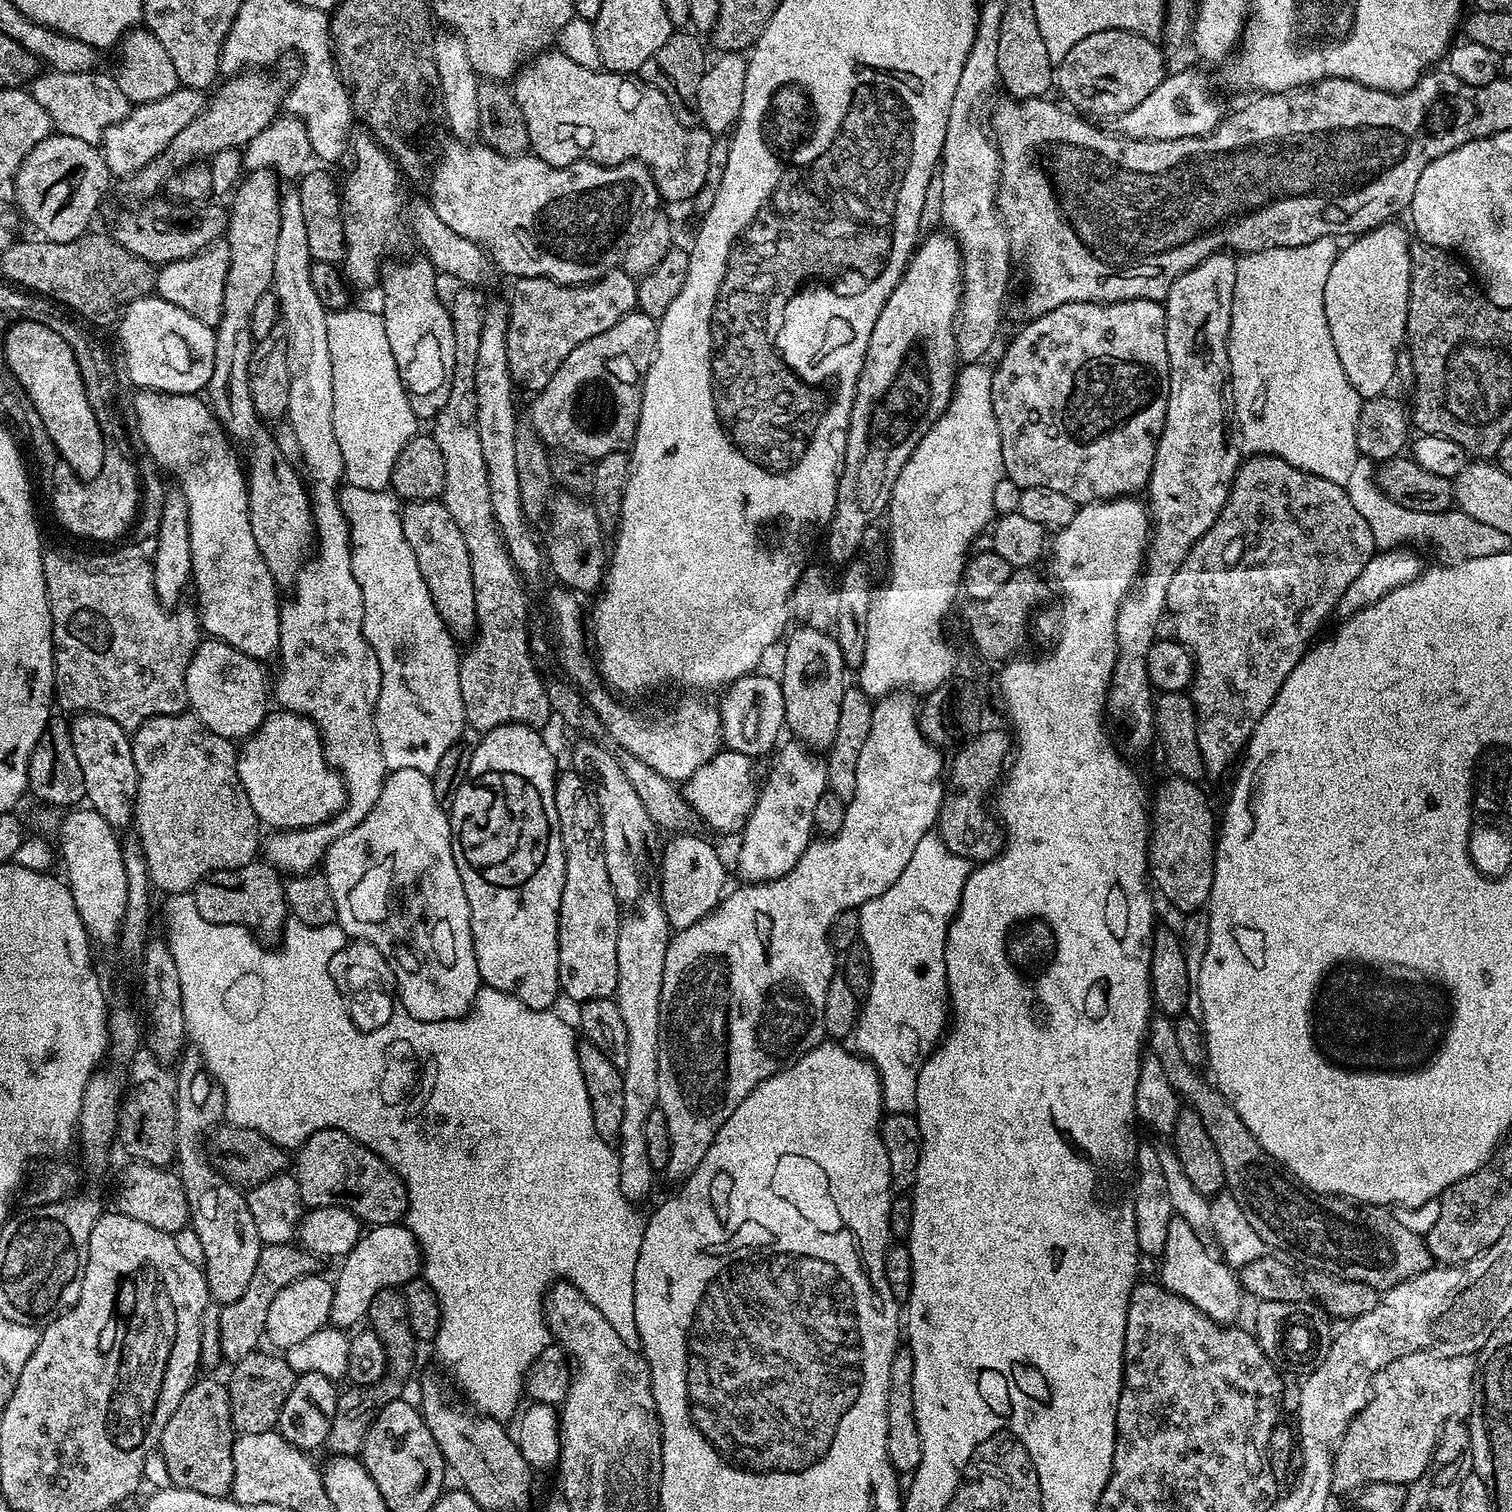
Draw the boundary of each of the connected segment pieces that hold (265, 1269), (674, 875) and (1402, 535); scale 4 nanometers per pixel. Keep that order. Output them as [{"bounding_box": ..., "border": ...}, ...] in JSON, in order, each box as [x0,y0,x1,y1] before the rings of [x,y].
[{"bounding_box":[220,1244,317,1362],"border":[[[264,1244],[258,1254],[258,1266],[254,1266],[254,1275],[250,1278],[242,1298],[238,1302],[223,1305],[220,1311],[220,1352],[228,1359],[235,1362],[246,1358],[246,1354],[257,1351],[261,1347],[264,1336],[264,1323],[266,1310],[270,1310],[270,1302],[274,1302],[274,1294],[290,1282],[303,1276],[313,1275],[317,1271],[317,1257],[310,1252],[305,1252],[303,1247],[287,1244]]]},{"bounding_box":[658,834,725,930],"border":[[[676,834],[660,856],[660,893],[658,899],[672,930],[694,926],[720,905],[725,895],[724,860],[708,840],[693,834]]]},{"bounding_box":[1364,506,1510,562],"border":[[[1387,506],[1381,512],[1364,512],[1366,522],[1370,522],[1370,530],[1374,534],[1377,549],[1391,550],[1404,545],[1429,544],[1444,562],[1490,558],[1490,554],[1502,554],[1510,547],[1510,537],[1502,534],[1502,530],[1494,530],[1494,526],[1485,526],[1470,518],[1459,510],[1447,512],[1419,512],[1406,510],[1399,506]]]}]

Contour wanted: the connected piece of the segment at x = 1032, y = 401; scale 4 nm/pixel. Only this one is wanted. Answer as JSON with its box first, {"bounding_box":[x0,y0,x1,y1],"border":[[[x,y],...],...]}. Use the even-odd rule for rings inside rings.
{"bounding_box":[990,300,1168,506],"border":[[[1123,300],[1113,304],[1070,302],[1029,321],[1029,324],[1009,342],[1008,349],[1001,354],[1000,361],[992,368],[990,391],[994,402],[994,418],[998,422],[1002,442],[1005,477],[1009,481],[1012,479],[1020,490],[1030,486],[1046,486],[1046,490],[1058,490],[1058,494],[1066,494],[1066,498],[1073,500],[1077,506],[1143,493],[1147,489],[1154,466],[1154,454],[1158,450],[1158,438],[1162,434],[1168,405],[1168,355],[1163,303],[1158,300]]]}

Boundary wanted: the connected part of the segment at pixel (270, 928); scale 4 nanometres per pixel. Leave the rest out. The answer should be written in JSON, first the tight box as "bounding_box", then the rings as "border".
{"bounding_box":[191,862,290,941],"border":[[[253,862],[241,868],[213,872],[211,876],[196,883],[191,895],[198,914],[202,914],[206,922],[237,924],[265,941],[275,936],[277,939],[283,933],[290,916],[288,904],[284,900],[281,877],[277,869],[267,862]]]}

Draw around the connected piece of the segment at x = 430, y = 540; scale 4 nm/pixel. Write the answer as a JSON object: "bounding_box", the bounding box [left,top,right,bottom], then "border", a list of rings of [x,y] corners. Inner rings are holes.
{"bounding_box":[400,499,476,641],"border":[[[439,499],[405,503],[400,517],[402,534],[406,534],[406,542],[410,542],[414,558],[418,558],[418,571],[426,582],[426,590],[430,590],[430,598],[434,598],[434,606],[442,622],[457,641],[471,641],[476,630],[474,583],[470,553],[462,538],[462,531]]]}

